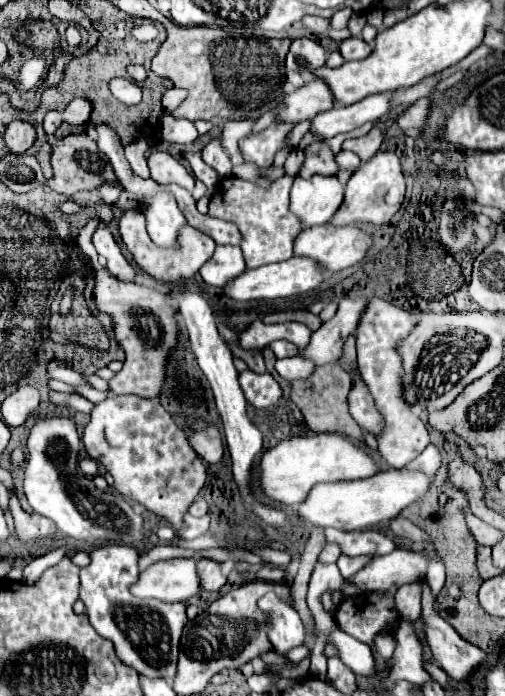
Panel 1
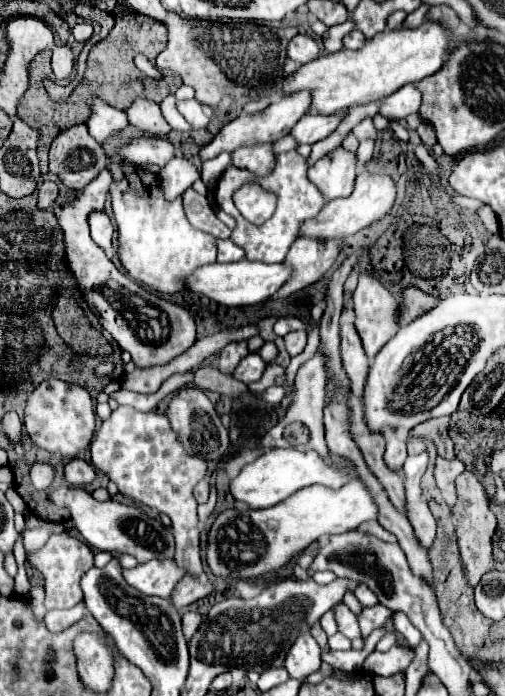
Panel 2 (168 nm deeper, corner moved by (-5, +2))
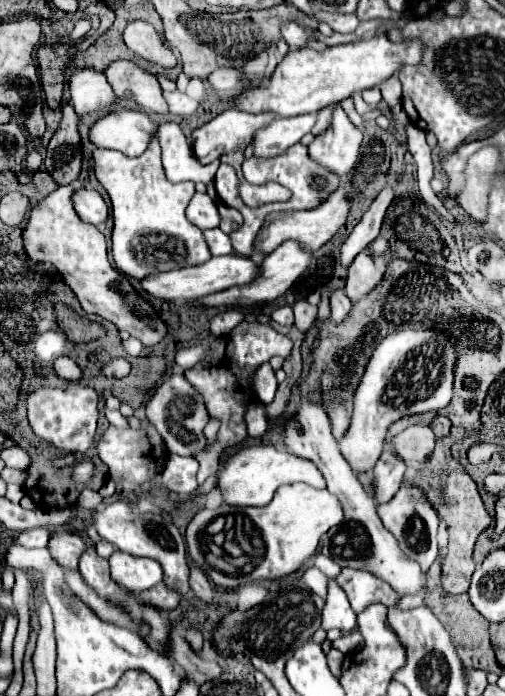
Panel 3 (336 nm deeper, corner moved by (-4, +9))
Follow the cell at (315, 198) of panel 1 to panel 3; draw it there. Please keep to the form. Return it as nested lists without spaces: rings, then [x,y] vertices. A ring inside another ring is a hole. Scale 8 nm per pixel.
[[[336,107],[330,129],[312,141],[308,151],[312,161],[338,177],[346,177],[360,159],[360,143],[362,133],[348,121],[342,107]]]

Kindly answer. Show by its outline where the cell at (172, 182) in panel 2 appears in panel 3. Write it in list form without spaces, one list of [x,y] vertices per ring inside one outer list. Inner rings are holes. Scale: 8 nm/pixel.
[[[164,123],[158,127],[158,141],[162,145],[162,163],[166,177],[172,183],[178,181],[202,181],[210,183],[220,161],[202,165],[190,147],[190,141],[184,137],[182,129],[176,123]]]

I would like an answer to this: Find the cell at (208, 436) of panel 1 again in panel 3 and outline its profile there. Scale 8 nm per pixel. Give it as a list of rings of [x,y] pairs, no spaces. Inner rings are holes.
[[[174,373],[170,379],[166,379],[158,387],[154,397],[146,405],[146,419],[152,425],[156,425],[158,433],[164,437],[168,453],[194,455],[194,453],[206,449],[210,443],[204,435],[204,427],[210,421],[208,409],[204,405],[204,397],[200,397],[196,387],[192,387],[192,383],[182,373]]]

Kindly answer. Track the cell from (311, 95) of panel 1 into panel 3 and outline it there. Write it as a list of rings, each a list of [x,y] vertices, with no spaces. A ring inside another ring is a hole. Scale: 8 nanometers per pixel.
[[[226,109],[210,123],[192,133],[192,149],[200,163],[212,163],[222,153],[246,149],[258,129],[270,125],[274,113],[248,113],[242,109]]]

